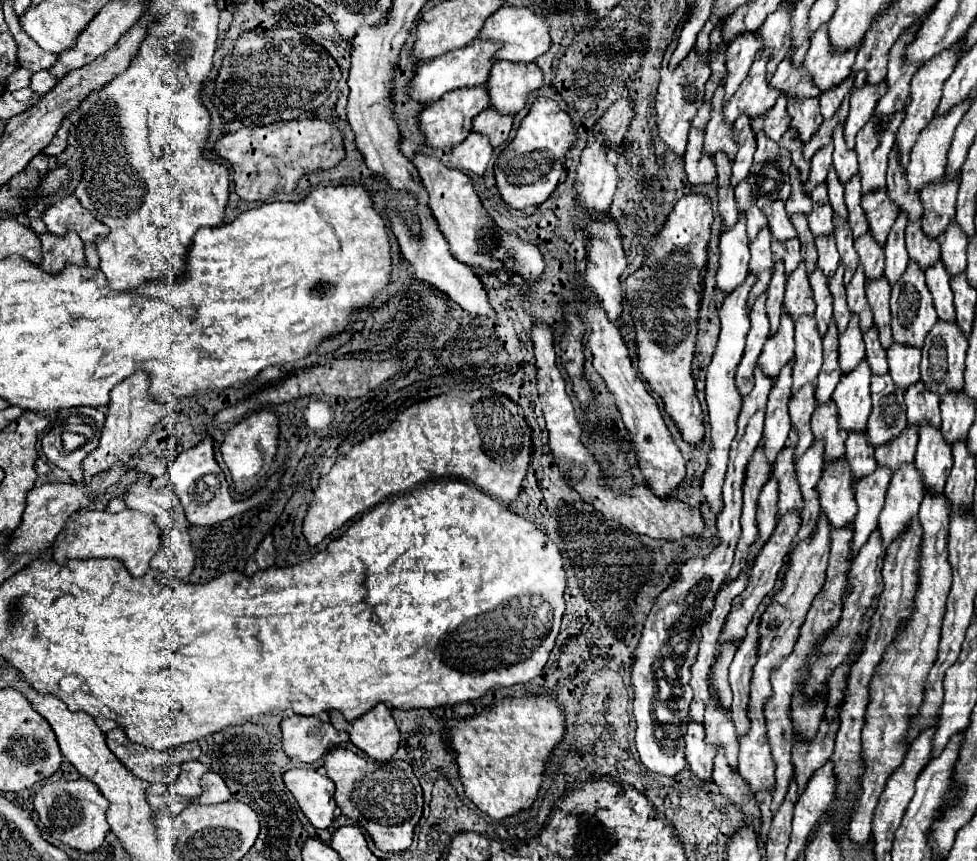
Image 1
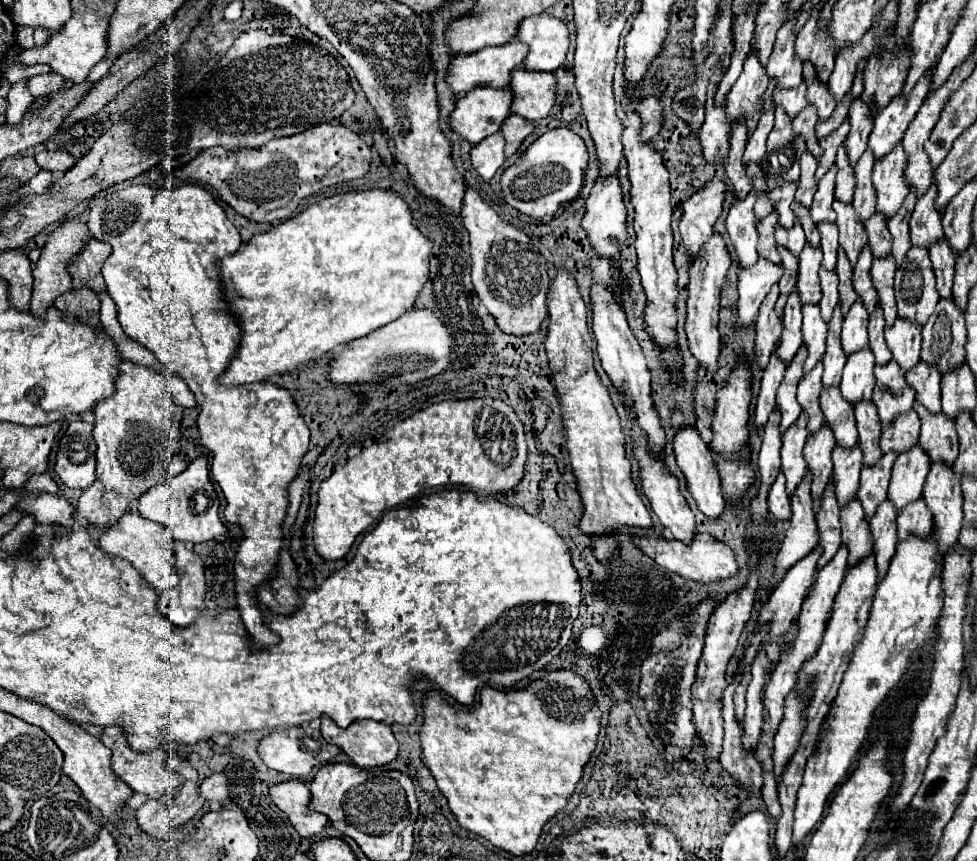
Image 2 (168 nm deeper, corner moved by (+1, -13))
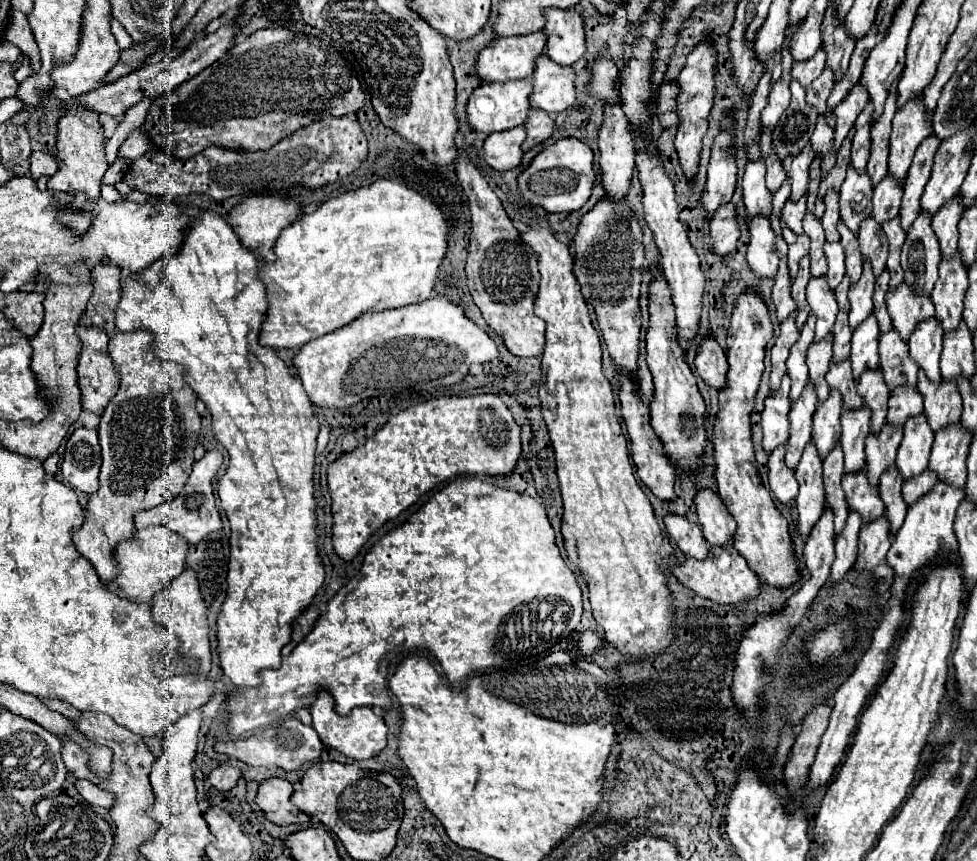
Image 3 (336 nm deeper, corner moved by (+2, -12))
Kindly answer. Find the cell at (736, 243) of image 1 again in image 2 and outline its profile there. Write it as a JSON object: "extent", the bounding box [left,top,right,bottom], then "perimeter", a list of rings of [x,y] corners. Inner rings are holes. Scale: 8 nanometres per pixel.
{"extent":[726,194,758,270],"perimeter":[[[748,194],[746,200],[732,204],[726,218],[726,232],[732,240],[740,270],[752,268],[758,260],[758,254],[756,254],[758,234],[756,234],[754,212],[752,212],[754,202],[756,202],[756,196]]]}

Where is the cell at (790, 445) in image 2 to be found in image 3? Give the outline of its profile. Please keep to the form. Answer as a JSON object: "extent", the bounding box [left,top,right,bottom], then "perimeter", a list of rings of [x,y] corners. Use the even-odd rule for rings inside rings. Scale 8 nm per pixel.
{"extent":[785,381,817,469],"perimeter":[[[807,381],[805,389],[801,391],[801,397],[793,401],[793,409],[789,413],[791,421],[791,433],[787,439],[787,455],[785,463],[789,469],[797,467],[797,461],[805,449],[805,445],[811,441],[811,425],[813,425],[813,413],[817,407],[817,395],[813,389],[813,383]]]}

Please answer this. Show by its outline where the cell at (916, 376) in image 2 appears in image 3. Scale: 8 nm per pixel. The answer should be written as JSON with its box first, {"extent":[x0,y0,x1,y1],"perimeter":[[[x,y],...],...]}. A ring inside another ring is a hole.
{"extent":[909,317,943,383],"perimeter":[[[935,317],[919,321],[915,331],[909,337],[909,351],[917,365],[927,373],[933,383],[941,381],[939,373],[939,355],[941,355],[943,329]]]}

